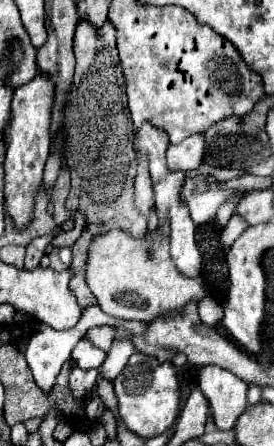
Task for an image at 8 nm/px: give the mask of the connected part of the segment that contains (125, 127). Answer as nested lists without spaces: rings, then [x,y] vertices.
[[[79,22],[73,38],[73,54],[77,60],[75,80],[73,90],[67,98],[63,122],[65,158],[71,174],[71,192],[67,198],[67,206],[73,212],[83,210],[89,220],[89,226],[73,244],[73,260],[69,268],[71,290],[77,296],[77,302],[81,302],[81,306],[87,308],[89,304],[97,302],[85,282],[85,248],[89,246],[91,238],[97,234],[105,234],[109,230],[125,230],[139,238],[147,234],[147,220],[135,206],[135,128],[127,108],[113,24],[107,22],[101,34],[93,34],[91,26]]]

